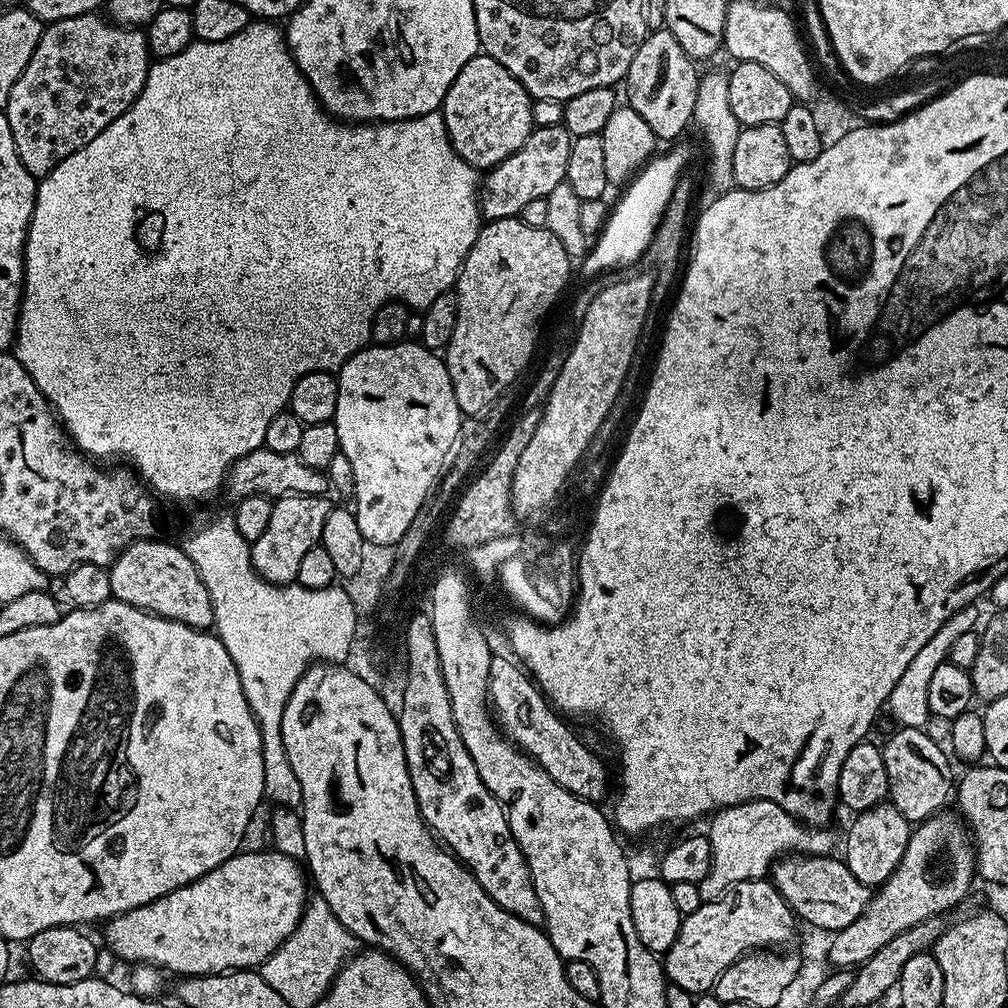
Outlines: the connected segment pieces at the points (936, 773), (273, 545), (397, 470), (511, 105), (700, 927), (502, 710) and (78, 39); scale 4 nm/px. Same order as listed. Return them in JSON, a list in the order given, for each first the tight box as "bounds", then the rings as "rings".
[{"bounds":[882,727,953,826],"rings":[[[897,727],[895,731],[896,733],[882,744],[888,779],[888,800],[899,810],[902,818],[908,820],[909,825],[915,826],[920,821],[935,816],[953,795],[953,761],[942,744],[940,749],[939,742],[934,737],[927,736],[924,728]]]},{"bounds":[251,495,334,584],"rings":[[[327,495],[322,496],[282,496],[272,505],[270,522],[262,538],[251,541],[252,565],[262,579],[271,584],[293,583],[298,574],[298,565],[309,550],[317,547],[322,538],[322,525],[326,514],[334,507]]]},{"bounds":[334,342,462,545],"rings":[[[419,342],[361,348],[338,370],[338,406],[334,423],[340,450],[350,458],[350,466],[354,469],[354,511],[362,538],[370,543],[396,545],[409,529],[422,502],[440,483],[460,438],[462,413],[454,398],[447,363]]]},{"bounds":[442,54,534,170],"rings":[[[477,54],[454,78],[442,105],[442,115],[454,150],[472,168],[487,170],[510,158],[526,142],[534,127],[532,107],[532,97],[506,66]]]},{"bounds":[662,879,798,994],"rings":[[[771,879],[747,880],[701,907],[680,921],[674,946],[663,953],[662,963],[668,984],[682,986],[693,994],[708,994],[715,989],[718,978],[753,950],[780,950],[783,944],[797,939],[798,917]]]},{"bounds":[488,654,608,802],"rings":[[[496,654],[490,666],[488,695],[500,731],[507,734],[512,743],[532,757],[536,764],[542,766],[546,774],[558,782],[558,786],[570,790],[570,794],[583,800],[600,802],[608,792],[607,766],[600,761],[598,753],[591,752],[576,737],[575,730],[568,725],[571,723],[549,704],[547,696],[540,691],[531,675],[515,659],[512,660]]]},{"bounds":[2,11,149,176],"rings":[[[95,11],[49,23],[42,38],[38,38],[38,46],[34,46],[34,54],[30,54],[30,62],[26,62],[26,70],[22,70],[22,78],[14,82],[14,90],[10,90],[8,103],[2,108],[10,122],[10,134],[22,166],[26,166],[31,176],[49,176],[58,162],[98,138],[138,98],[149,67],[148,33],[143,27],[114,24]]]}]

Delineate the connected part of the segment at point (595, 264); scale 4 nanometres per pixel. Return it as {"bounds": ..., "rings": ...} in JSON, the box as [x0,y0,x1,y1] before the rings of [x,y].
{"bounds":[581,140,694,278],"rings":[[[687,140],[675,143],[666,154],[659,153],[645,164],[639,174],[629,181],[626,191],[617,206],[611,209],[608,221],[604,225],[599,238],[593,248],[581,261],[582,274],[592,278],[600,272],[614,270],[634,263],[643,253],[651,247],[652,239],[660,225],[662,214],[669,205],[677,183],[683,177],[683,172],[690,164],[694,150]]]}

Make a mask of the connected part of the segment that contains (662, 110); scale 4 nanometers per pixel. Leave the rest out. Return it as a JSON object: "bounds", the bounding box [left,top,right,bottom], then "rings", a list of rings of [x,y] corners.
{"bounds":[626,30,700,142],"rings":[[[666,30],[649,31],[648,37],[638,46],[638,54],[634,54],[634,62],[630,62],[630,70],[626,77],[628,84],[627,107],[638,110],[650,130],[654,130],[657,141],[676,142],[684,135],[688,124],[693,123],[696,115],[696,95],[700,85],[700,76],[696,72],[697,65],[691,56],[678,46],[678,38]]]}

